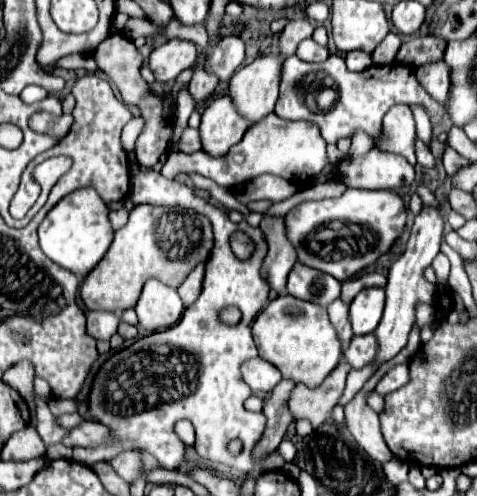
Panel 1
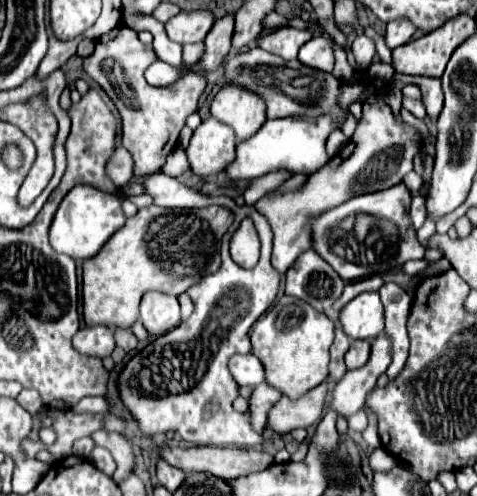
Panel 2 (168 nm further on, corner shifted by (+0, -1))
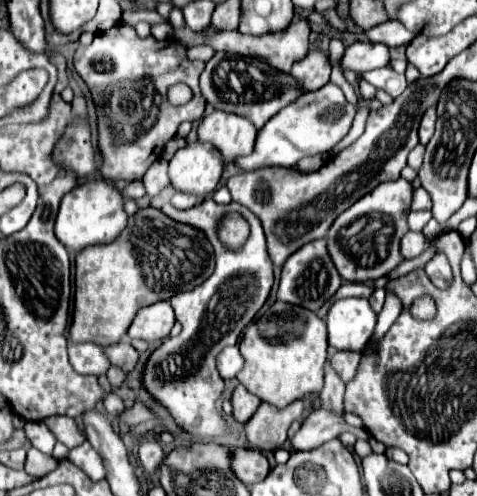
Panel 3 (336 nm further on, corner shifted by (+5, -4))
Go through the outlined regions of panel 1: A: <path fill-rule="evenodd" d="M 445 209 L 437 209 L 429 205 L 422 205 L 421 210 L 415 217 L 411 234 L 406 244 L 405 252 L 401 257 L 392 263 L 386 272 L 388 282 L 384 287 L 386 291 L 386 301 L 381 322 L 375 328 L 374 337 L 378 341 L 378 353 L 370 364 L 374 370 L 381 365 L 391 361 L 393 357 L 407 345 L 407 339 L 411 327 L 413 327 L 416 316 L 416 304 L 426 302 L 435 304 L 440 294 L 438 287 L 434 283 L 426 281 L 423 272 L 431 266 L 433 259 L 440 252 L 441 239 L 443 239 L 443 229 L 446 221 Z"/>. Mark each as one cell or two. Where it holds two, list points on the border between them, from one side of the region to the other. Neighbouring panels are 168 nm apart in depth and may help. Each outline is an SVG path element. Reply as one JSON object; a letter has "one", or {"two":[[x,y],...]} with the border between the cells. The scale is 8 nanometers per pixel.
{"A":"one"}

